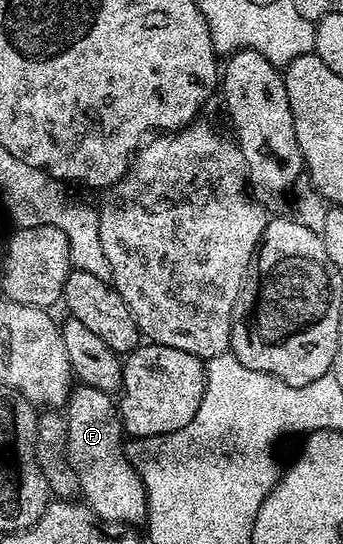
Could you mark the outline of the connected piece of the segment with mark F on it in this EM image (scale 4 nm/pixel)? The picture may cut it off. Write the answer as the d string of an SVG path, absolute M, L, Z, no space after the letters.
M77 384L68 396L66 416L68 418L68 458L70 467L74 467L78 475L83 504L91 507L103 521L139 526L139 521L141 524L147 518L148 500L142 479L136 474L136 468L128 462L128 457L124 453L126 434L113 394L98 391L98 387Z

